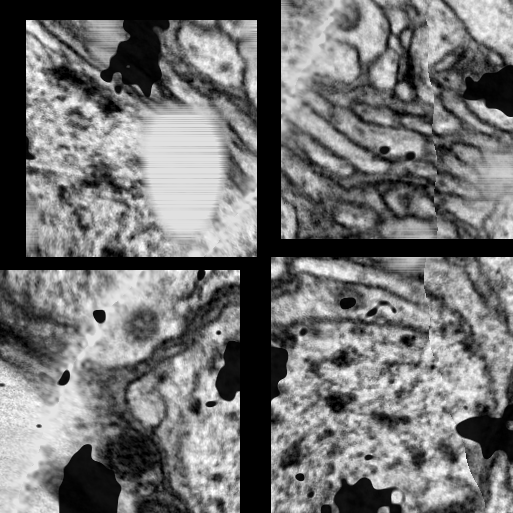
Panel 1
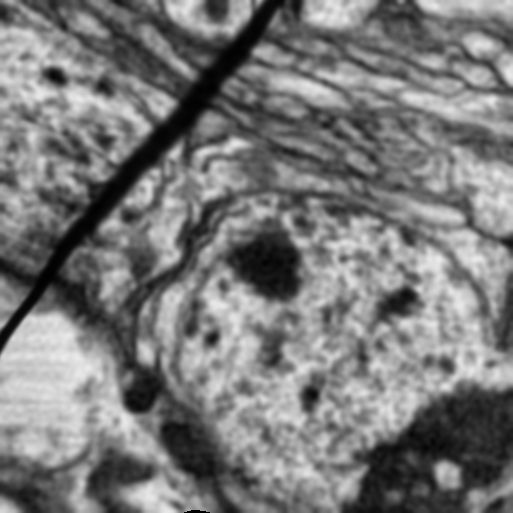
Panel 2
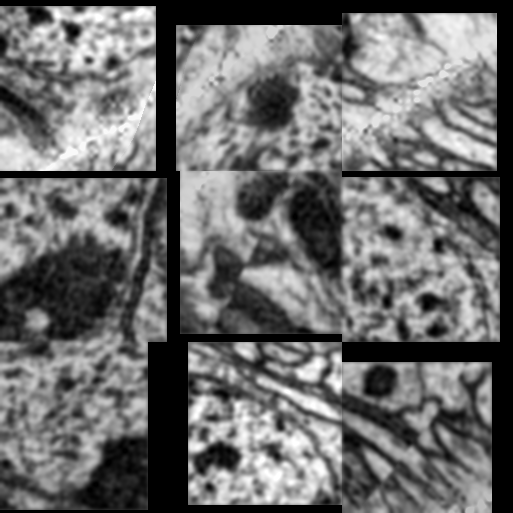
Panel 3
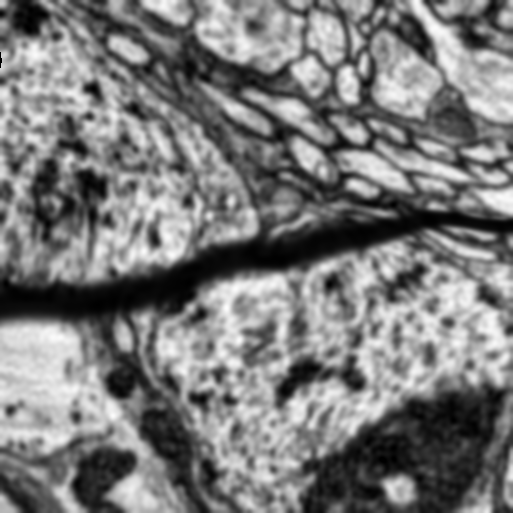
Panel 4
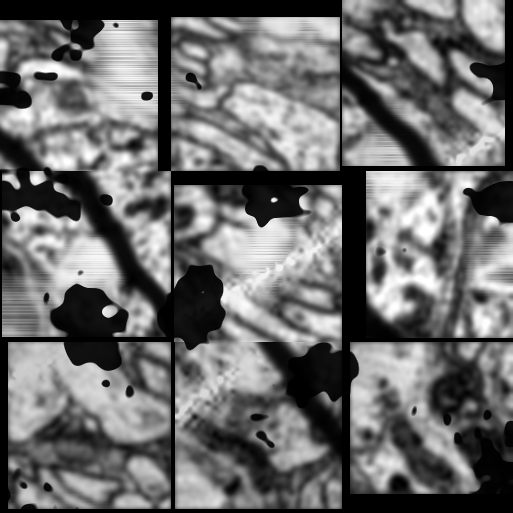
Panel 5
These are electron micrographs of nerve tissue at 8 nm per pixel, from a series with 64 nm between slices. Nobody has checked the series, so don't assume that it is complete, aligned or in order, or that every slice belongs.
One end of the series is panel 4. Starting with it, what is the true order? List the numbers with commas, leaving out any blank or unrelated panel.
4, 2, 3, 5, 1

